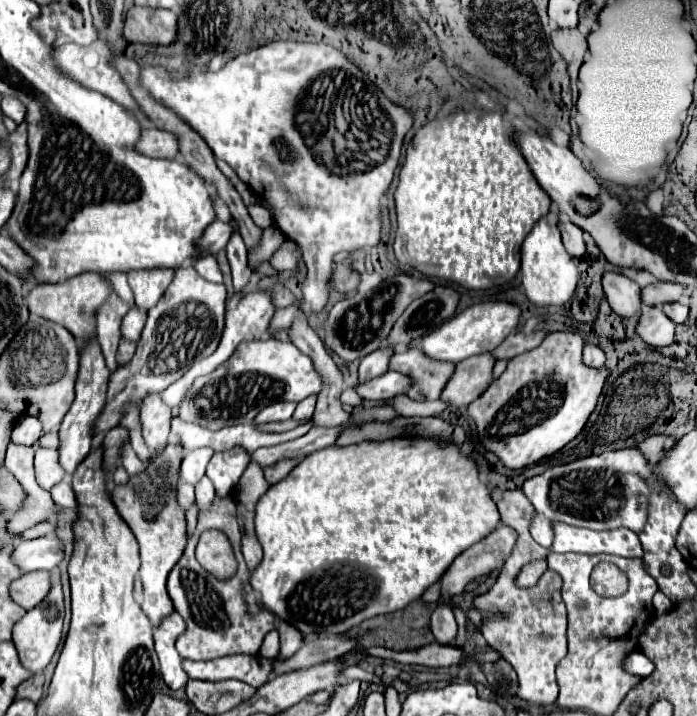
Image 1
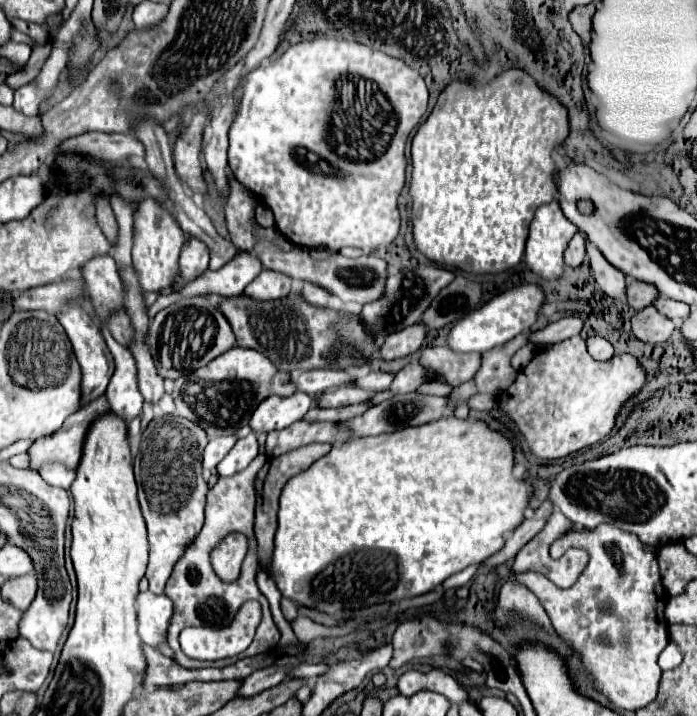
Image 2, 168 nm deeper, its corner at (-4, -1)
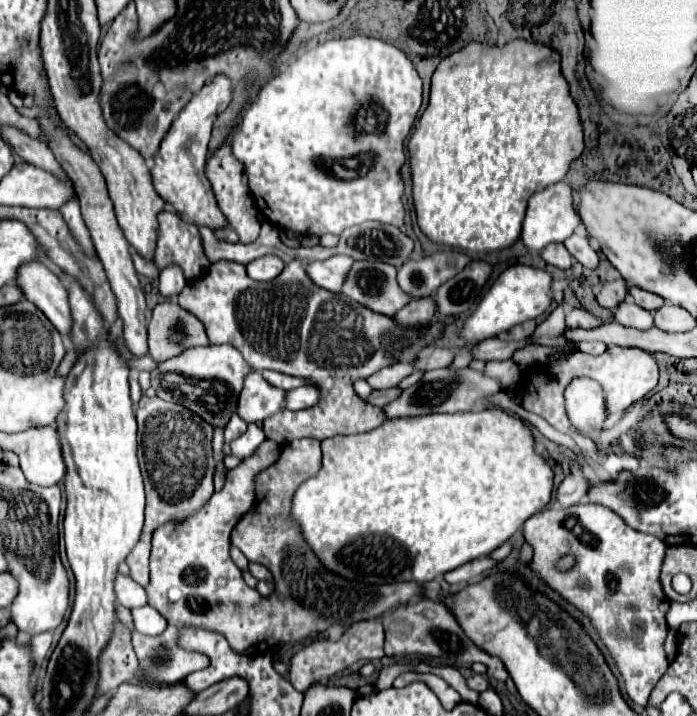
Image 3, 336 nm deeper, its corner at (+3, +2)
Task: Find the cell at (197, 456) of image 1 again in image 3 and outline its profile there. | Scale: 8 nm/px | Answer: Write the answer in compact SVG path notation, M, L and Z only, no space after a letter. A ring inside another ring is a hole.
M232 415L230 423L226 425L226 431L224 431L224 435L226 435L226 443L230 443L234 437L242 435L242 433L246 431L246 427L248 427L248 423L244 423L244 419L240 419L238 415Z

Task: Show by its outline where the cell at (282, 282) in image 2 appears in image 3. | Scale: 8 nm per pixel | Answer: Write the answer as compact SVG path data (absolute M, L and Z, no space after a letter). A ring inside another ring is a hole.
M262 255L246 265L248 275L258 281L272 281L284 269L284 261L278 255Z

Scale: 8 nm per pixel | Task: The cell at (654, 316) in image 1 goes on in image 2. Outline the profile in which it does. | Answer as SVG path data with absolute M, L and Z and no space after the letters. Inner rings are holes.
M647 306L641 312L637 312L631 318L631 324L633 324L633 334L641 342L649 342L649 344L667 342L675 330L675 324L667 316L659 314L655 306Z

